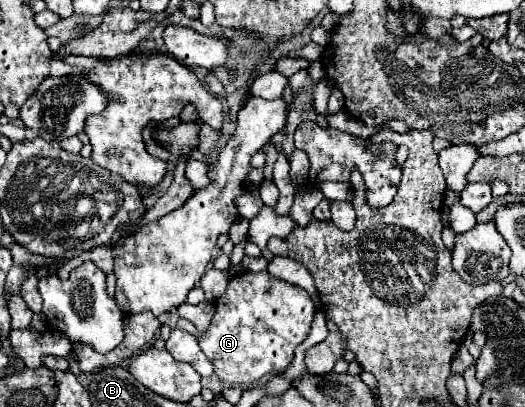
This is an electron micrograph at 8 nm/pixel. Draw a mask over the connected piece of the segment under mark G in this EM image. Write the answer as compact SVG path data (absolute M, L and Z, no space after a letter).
M244 271L230 277L226 293L220 295L214 305L216 311L212 323L202 335L198 335L198 343L206 357L214 363L214 373L228 383L254 383L268 373L284 371L294 359L294 349L306 339L314 319L314 303L308 293L286 281L270 277L268 271Z

